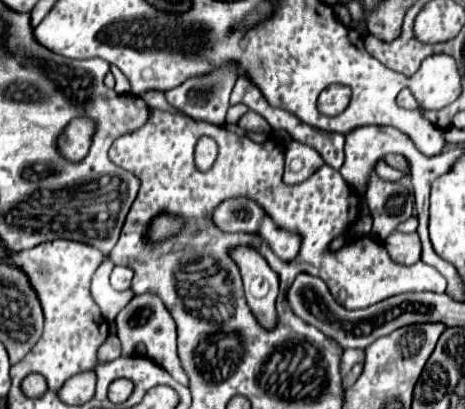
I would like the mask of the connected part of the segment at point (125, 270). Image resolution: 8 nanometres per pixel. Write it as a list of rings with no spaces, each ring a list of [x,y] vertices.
[[[116,265],[112,275],[110,275],[110,283],[116,291],[126,291],[130,287],[130,281],[134,277],[134,271],[130,267],[124,267],[124,265]]]

